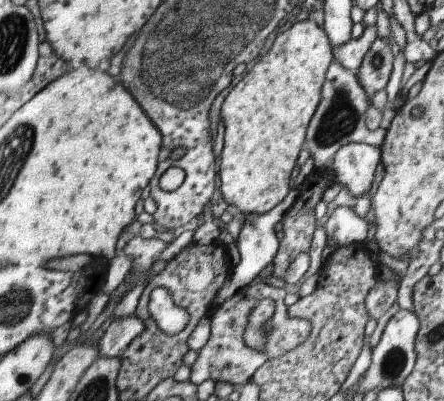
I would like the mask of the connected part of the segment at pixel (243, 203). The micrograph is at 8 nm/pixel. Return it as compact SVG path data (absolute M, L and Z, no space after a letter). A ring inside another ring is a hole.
M292 20L288 29L276 35L270 49L248 66L223 99L218 115L223 123L219 193L225 203L237 207L243 216L267 213L287 195L289 175L304 145L309 120L319 103L325 71L333 61L331 48L326 33L313 20Z

